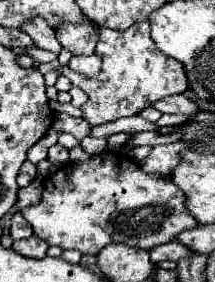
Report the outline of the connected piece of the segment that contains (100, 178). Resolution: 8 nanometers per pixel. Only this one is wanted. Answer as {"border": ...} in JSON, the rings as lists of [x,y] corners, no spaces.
{"border":[[[101,152],[87,162],[67,164],[67,168],[45,180],[41,204],[25,208],[21,214],[31,224],[35,236],[49,246],[75,248],[81,254],[97,254],[115,242],[149,250],[197,226],[197,220],[185,206],[185,194],[171,178],[145,174],[137,162],[117,152]]]}

